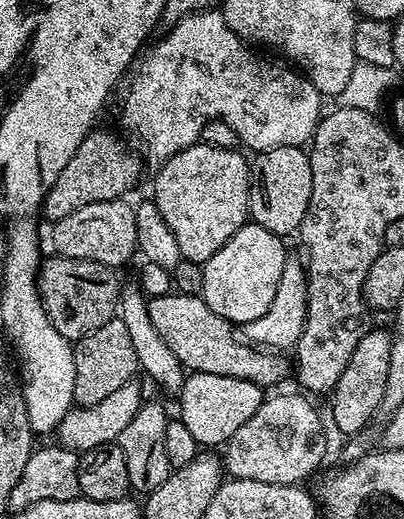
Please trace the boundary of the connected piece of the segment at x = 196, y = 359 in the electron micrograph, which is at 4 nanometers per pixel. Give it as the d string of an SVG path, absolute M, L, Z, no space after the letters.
M171 293L159 295L149 300L152 325L156 325L156 333L164 337L168 349L176 353L187 372L216 373L224 377L247 379L258 387L269 389L278 383L286 374L291 374L292 363L285 359L278 349L267 349L251 345L234 336L235 324L229 319L220 317L213 311L206 300L197 295L179 295Z

